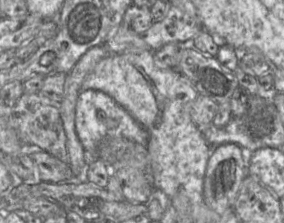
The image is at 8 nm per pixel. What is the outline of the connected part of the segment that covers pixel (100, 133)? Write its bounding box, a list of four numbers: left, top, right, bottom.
[75,89,147,157]

